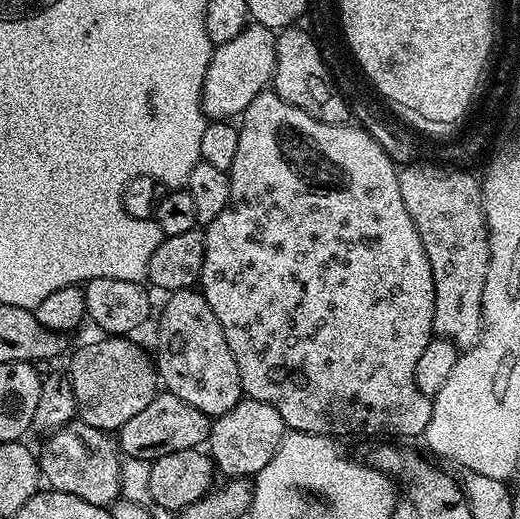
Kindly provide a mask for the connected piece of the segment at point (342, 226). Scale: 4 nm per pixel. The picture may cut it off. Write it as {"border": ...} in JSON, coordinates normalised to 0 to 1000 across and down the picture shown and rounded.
{"border":[[[521,170],[481,193],[458,227],[458,295],[438,337],[442,385],[435,401],[427,401],[427,408],[390,437],[392,491],[381,551],[412,609],[419,609],[419,624],[427,624],[442,678],[450,678],[463,753],[475,765],[504,771],[504,778],[535,786],[535,802],[542,802],[556,830],[633,840],[756,836],[762,844],[806,846],[827,813],[831,767],[796,740],[796,709],[804,703],[804,686],[812,686],[819,663],[835,649],[835,524],[827,524],[827,501],[819,501],[812,455],[804,455],[804,439],[796,439],[796,424],[788,424],[781,393],[773,393],[765,320],[706,250],[677,241],[644,243],[604,231],[604,224],[581,216],[581,208],[550,200],[550,193]]]}

